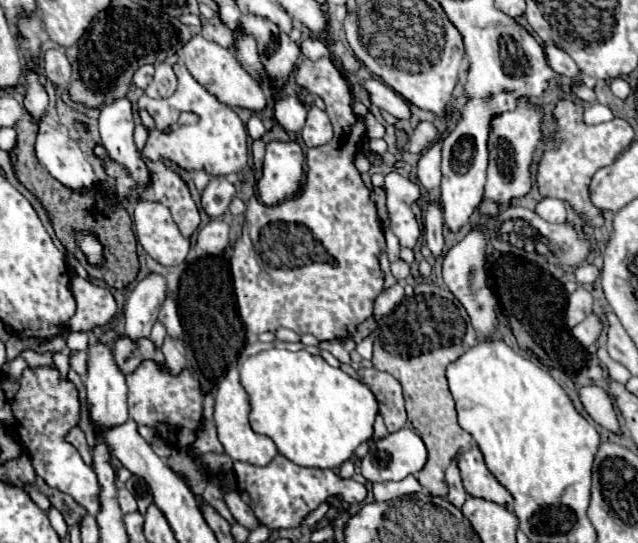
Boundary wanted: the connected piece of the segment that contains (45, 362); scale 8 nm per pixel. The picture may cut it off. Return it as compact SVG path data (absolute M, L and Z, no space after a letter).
M25 350L25 352L21 352L21 356L27 360L27 364L29 364L31 368L37 368L37 366L53 366L53 360L51 360L51 352L45 352L45 354L37 354L37 352Z

